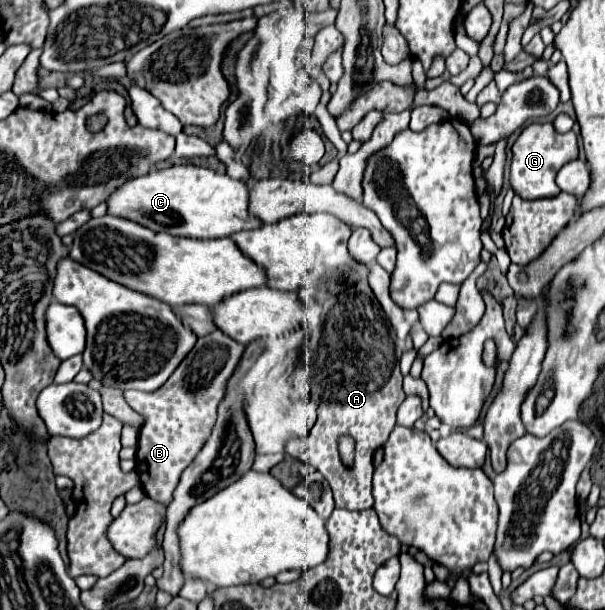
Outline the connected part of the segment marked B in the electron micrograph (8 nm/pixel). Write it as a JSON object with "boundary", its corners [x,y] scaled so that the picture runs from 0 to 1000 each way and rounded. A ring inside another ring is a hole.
{"boundary":[[[344,546],[340,552],[324,559],[321,572],[304,585],[304,592],[264,638],[251,644],[205,641],[208,661],[238,684],[228,720],[225,772],[235,802],[248,818],[268,828],[278,828],[284,821],[284,808],[294,795],[298,775],[314,762],[314,756],[347,716],[360,661],[370,651],[374,625],[387,611],[400,575],[403,569],[370,546]]]}

